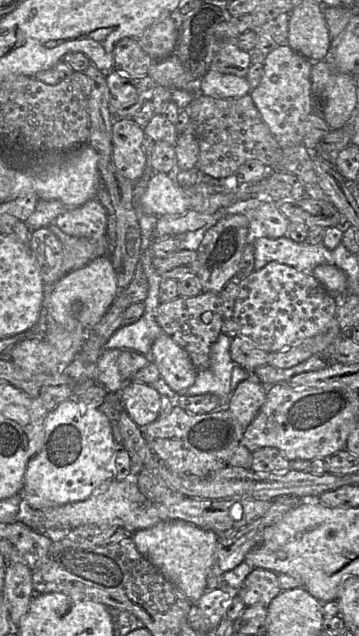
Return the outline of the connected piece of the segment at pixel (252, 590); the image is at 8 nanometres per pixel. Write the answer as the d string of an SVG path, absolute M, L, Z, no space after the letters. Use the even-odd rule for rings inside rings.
M253 568L237 590L246 606L263 605L265 607L281 591L278 574L264 568Z

